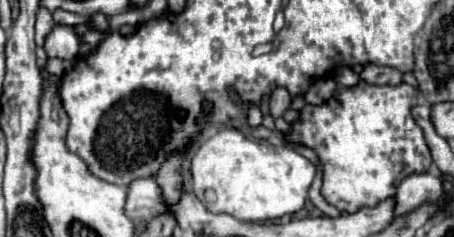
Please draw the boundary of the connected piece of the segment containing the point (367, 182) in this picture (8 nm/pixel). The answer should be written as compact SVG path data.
M360 82L354 88L340 88L338 94L326 104L304 106L304 110L300 112L300 122L292 124L292 132L288 136L296 142L306 144L320 156L322 172L324 172L322 196L340 212L358 212L364 206L376 206L382 200L390 198L396 192L396 184L394 184L396 160L404 164L404 172L428 170L432 160L424 140L424 132L410 116L410 106L416 102L418 102L418 94L406 82L398 86L374 86Z

